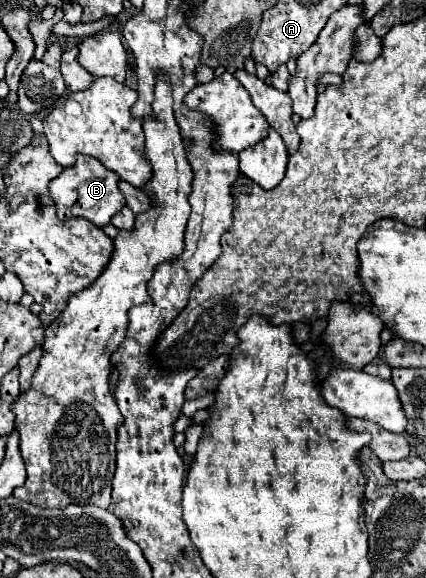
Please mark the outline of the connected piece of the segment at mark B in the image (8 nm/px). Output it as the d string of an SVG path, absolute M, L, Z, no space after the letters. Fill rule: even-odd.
M79 155L77 163L73 167L63 169L63 173L51 181L49 189L51 189L51 197L55 201L59 219L65 221L71 217L83 217L83 219L95 223L97 227L103 227L111 221L111 217L115 213L119 213L119 209L125 207L125 197L117 185L119 185L117 173L111 173L109 169L105 169L93 157Z

